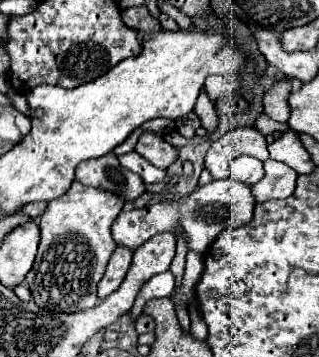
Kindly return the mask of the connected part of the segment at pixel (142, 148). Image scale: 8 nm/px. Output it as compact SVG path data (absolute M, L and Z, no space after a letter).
M142 132L136 144L136 152L158 168L168 168L178 158L178 148L156 132Z

